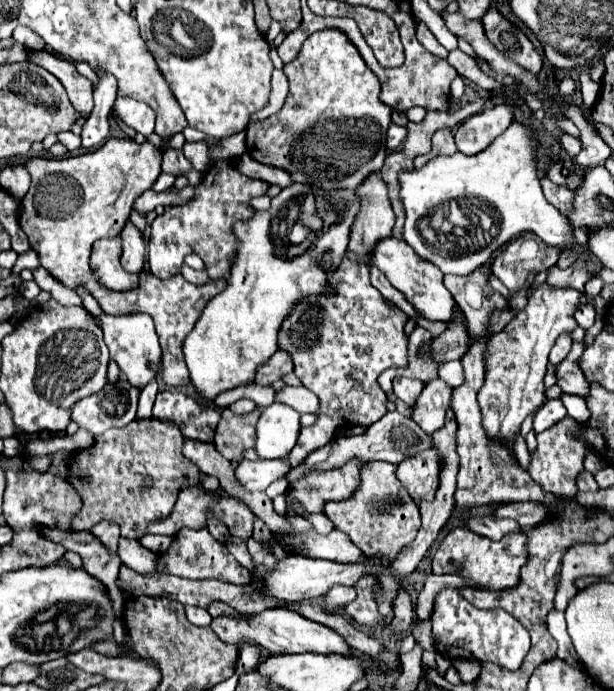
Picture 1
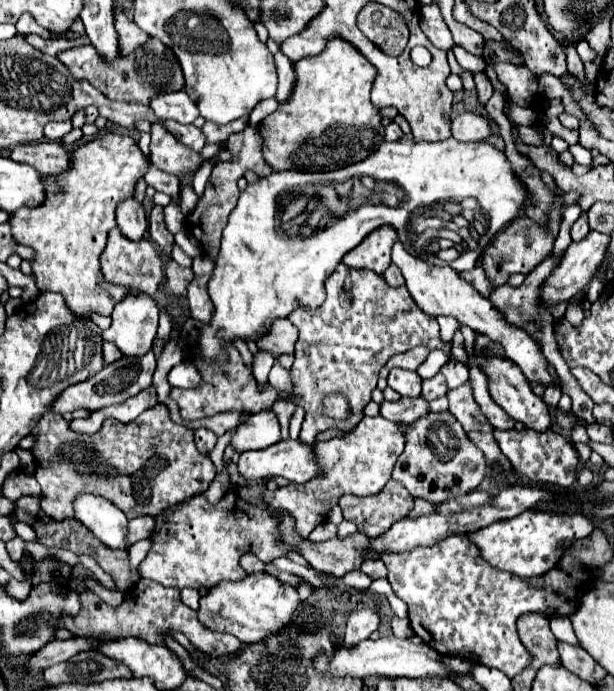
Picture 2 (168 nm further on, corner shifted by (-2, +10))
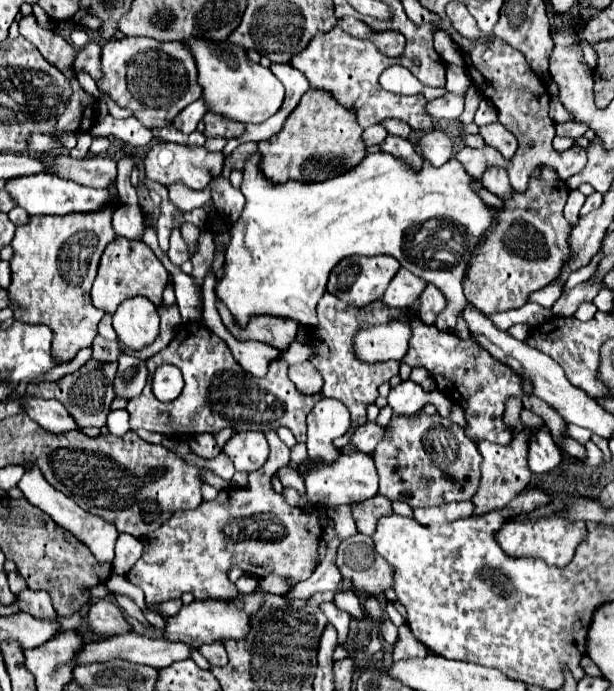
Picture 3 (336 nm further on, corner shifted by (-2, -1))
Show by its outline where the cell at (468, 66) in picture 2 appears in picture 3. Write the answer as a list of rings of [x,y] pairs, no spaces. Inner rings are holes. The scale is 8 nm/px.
[[[447,93],[435,101],[427,103],[427,113],[437,121],[437,119],[459,119],[459,115],[463,113],[463,103],[465,97],[463,95],[453,95]]]

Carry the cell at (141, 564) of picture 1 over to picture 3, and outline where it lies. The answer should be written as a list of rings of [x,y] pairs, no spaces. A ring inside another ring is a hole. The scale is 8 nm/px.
[[[31,467],[31,469],[25,469],[25,475],[23,479],[19,481],[17,485],[23,495],[27,497],[29,503],[33,503],[35,507],[43,509],[47,515],[51,515],[61,527],[65,527],[69,533],[73,533],[81,543],[85,543],[91,553],[99,559],[99,561],[107,561],[111,563],[113,561],[113,549],[115,549],[115,541],[117,541],[117,527],[113,523],[107,523],[105,519],[101,519],[99,515],[91,515],[89,511],[81,509],[73,499],[69,499],[67,495],[61,495],[61,491],[53,489],[41,475],[41,471],[37,471],[37,467]]]

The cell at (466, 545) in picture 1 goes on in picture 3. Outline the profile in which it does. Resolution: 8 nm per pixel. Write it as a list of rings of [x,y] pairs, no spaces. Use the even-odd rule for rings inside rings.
[[[563,515],[557,519],[539,519],[539,521],[515,521],[507,523],[499,529],[495,535],[499,547],[511,555],[511,557],[531,557],[531,559],[543,559],[547,565],[565,567],[573,555],[577,545],[587,537],[587,527],[583,523],[567,523]]]

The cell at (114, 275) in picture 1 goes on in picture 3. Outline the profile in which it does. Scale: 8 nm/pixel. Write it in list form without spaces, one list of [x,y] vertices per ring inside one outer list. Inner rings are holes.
[[[115,237],[101,257],[99,271],[91,289],[91,301],[95,307],[101,307],[107,313],[113,313],[121,301],[137,295],[145,295],[151,303],[161,303],[167,277],[169,277],[167,269],[163,267],[163,263],[157,259],[149,245],[145,245],[143,241],[133,243],[125,237]]]

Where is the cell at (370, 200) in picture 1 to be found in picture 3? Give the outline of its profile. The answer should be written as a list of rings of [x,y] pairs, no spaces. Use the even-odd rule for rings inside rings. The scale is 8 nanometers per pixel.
[[[391,255],[343,259],[329,275],[329,291],[355,307],[363,307],[383,297],[399,267]]]

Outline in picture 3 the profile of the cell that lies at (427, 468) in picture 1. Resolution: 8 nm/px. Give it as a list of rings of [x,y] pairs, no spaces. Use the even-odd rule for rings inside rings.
[[[441,415],[393,417],[393,431],[385,431],[385,439],[375,447],[375,465],[379,473],[379,495],[391,501],[403,501],[411,507],[435,507],[451,501],[469,501],[481,481],[481,453],[465,435],[465,429]]]

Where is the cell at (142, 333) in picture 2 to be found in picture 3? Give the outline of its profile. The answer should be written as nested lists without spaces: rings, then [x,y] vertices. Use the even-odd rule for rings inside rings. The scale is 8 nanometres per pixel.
[[[131,297],[117,307],[113,315],[113,329],[129,349],[149,347],[159,335],[159,313],[157,307],[145,297]]]

